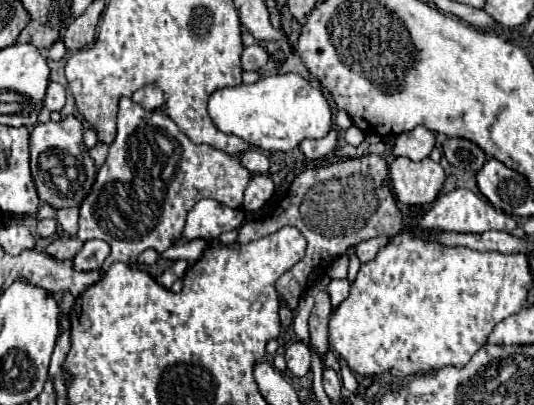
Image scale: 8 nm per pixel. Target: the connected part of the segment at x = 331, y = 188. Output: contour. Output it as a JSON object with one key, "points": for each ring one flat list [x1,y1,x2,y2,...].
{"points":[[364,155,328,167,302,171,292,181,288,195,268,219,250,221,238,227,238,243,246,245,258,239,258,235,270,235,284,225,298,227,308,241,304,259,276,281,278,297,294,311,300,295,308,291,314,281,324,275,322,271,326,271,336,257,344,255,350,245,358,245,378,235,394,237,400,233,402,213,398,211,388,187,386,161,378,155]]}

